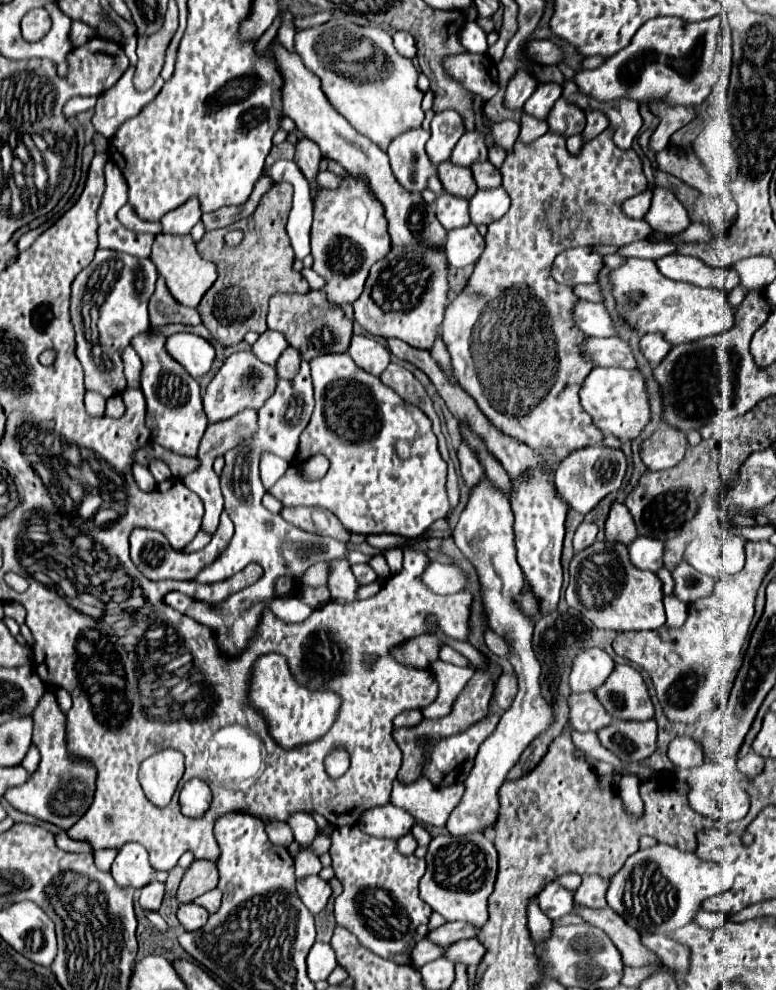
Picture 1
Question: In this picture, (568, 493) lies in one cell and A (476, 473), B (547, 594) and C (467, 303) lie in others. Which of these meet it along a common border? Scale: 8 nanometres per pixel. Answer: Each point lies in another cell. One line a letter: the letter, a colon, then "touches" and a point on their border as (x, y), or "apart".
A: apart
B: touches (556, 492)
C: touches (587, 446)

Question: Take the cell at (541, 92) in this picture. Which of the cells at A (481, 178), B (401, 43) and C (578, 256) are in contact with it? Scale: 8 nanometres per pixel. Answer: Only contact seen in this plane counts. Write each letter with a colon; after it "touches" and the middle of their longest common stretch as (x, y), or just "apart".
A: apart
B: apart
C: apart

